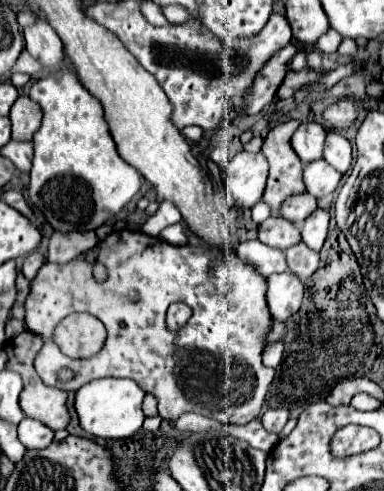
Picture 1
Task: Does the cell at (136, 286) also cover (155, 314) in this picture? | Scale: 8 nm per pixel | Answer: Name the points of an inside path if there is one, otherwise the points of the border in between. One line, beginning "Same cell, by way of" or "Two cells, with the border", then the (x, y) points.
Same cell, by way of (147, 295), (149, 314)

